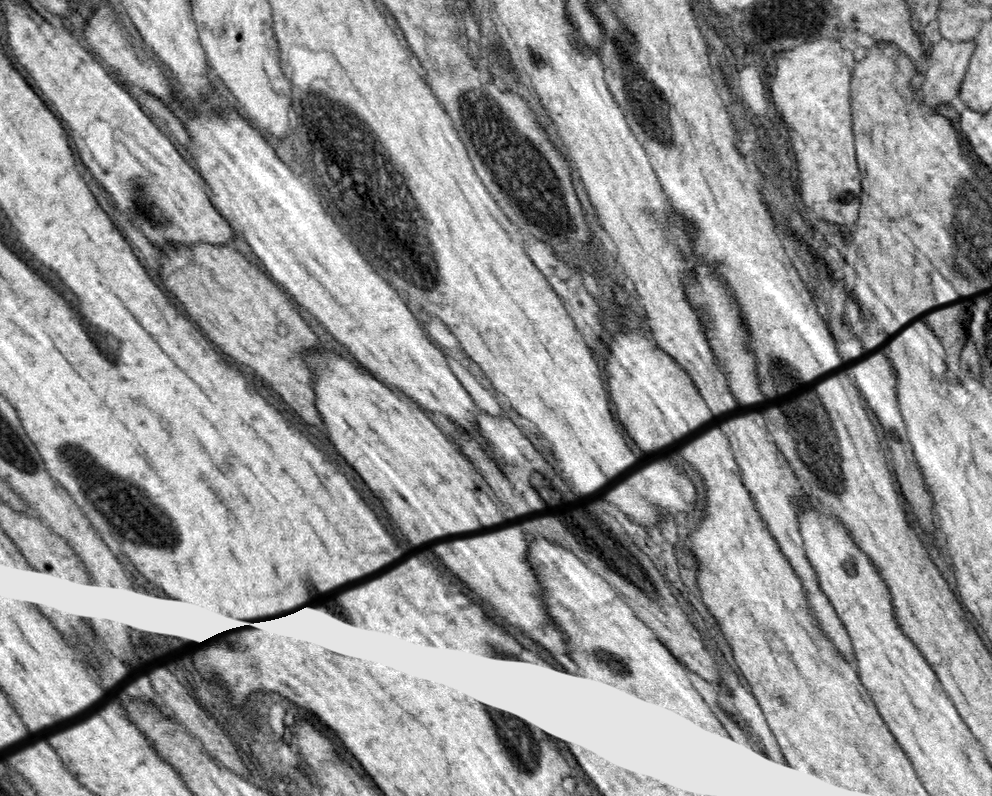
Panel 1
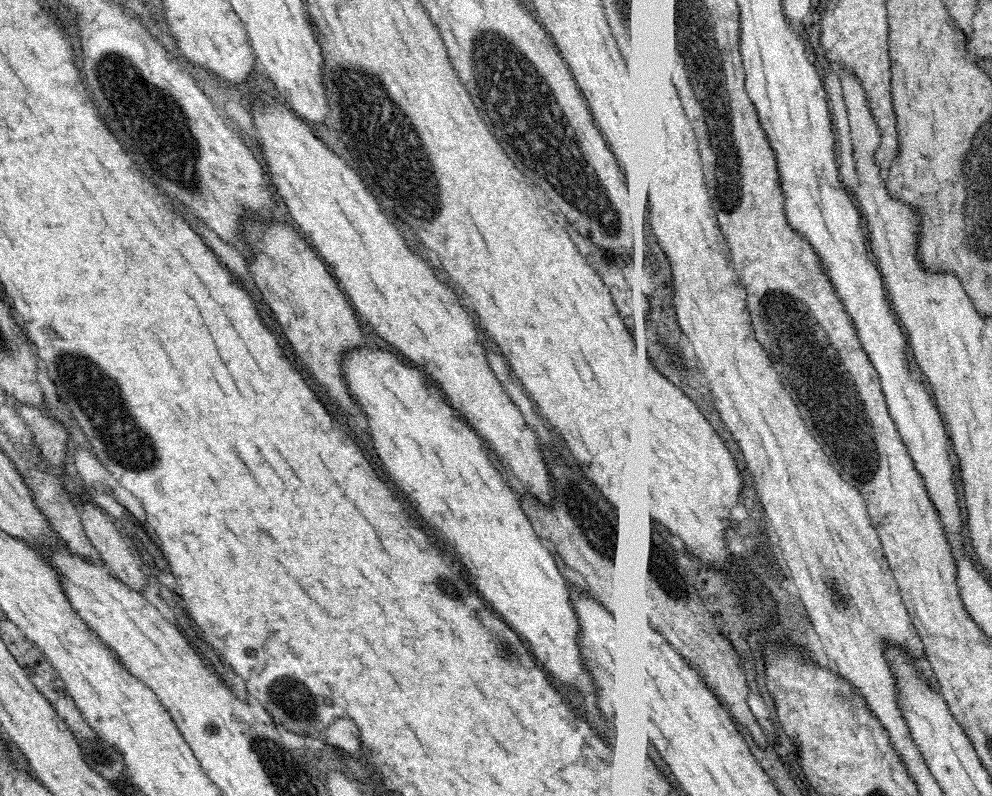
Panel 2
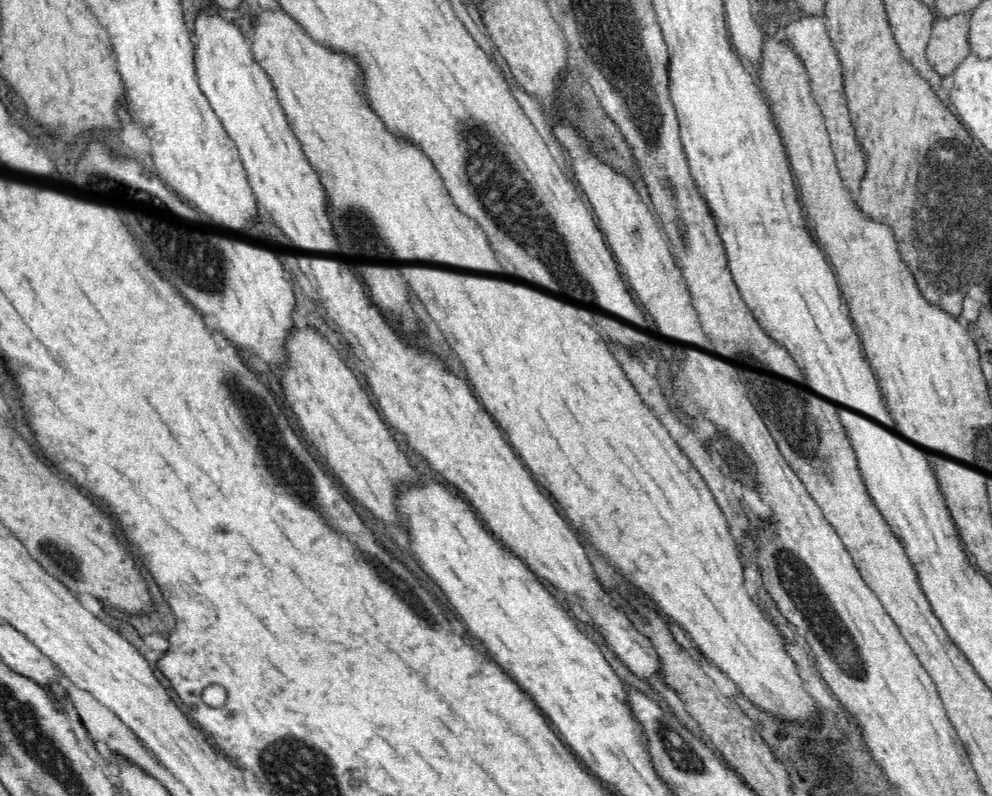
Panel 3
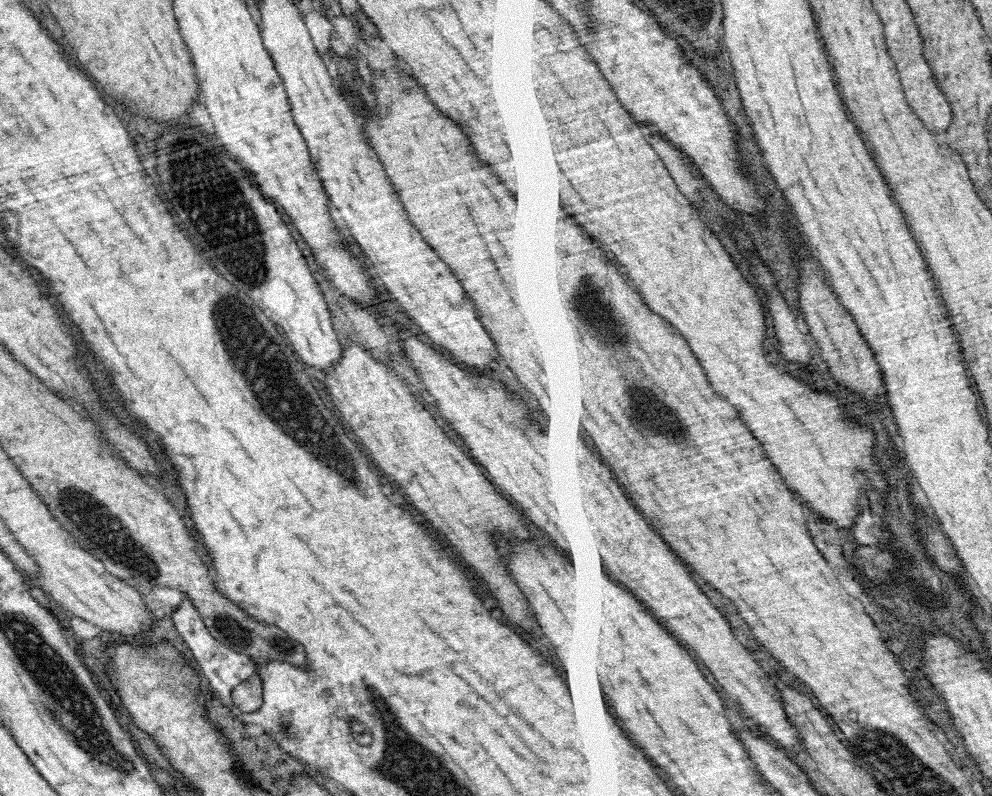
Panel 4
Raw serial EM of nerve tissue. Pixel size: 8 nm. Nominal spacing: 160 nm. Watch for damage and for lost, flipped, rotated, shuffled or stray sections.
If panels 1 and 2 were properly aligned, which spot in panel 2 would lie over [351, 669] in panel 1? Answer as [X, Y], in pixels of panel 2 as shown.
[354, 605]

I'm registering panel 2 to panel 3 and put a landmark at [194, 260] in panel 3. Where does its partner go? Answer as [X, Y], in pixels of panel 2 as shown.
[204, 195]

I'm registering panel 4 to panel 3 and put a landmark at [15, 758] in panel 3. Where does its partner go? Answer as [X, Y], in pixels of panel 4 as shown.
[43, 717]

